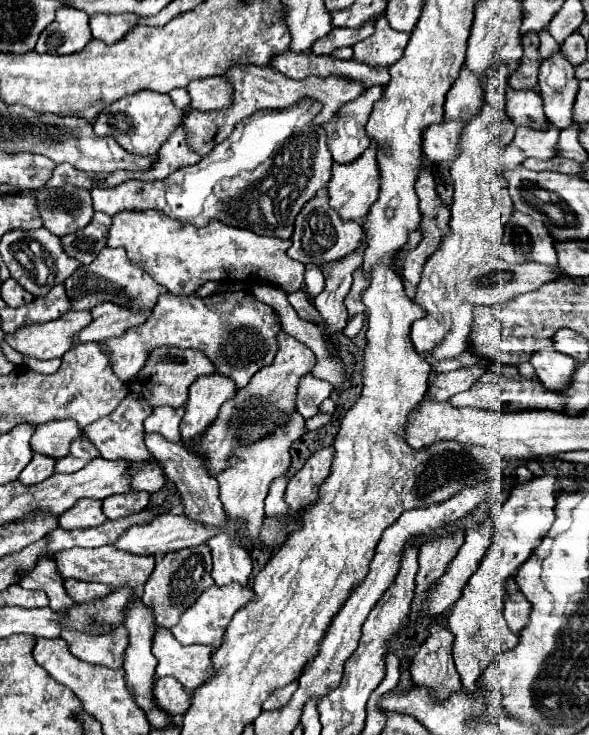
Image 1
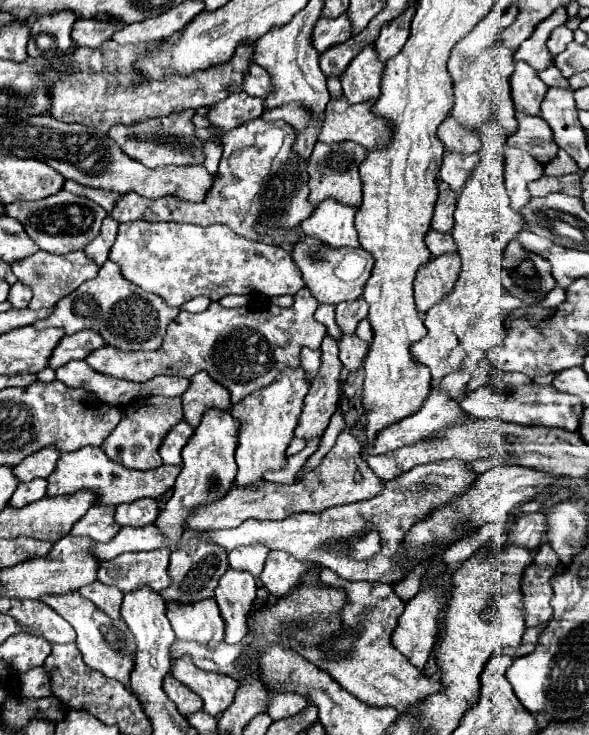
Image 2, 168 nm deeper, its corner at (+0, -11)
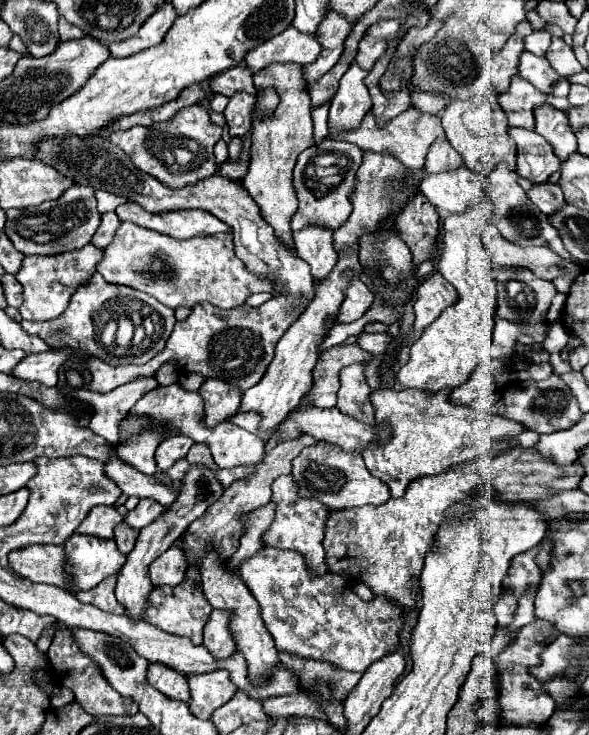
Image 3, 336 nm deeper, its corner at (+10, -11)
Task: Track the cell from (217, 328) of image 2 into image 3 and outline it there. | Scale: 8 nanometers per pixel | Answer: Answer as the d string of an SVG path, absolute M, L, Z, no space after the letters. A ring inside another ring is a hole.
M294 294L294 296L274 296L268 302L252 308L252 306L238 306L230 310L216 308L212 304L198 304L192 308L190 316L178 324L174 324L174 332L166 340L162 352L158 352L152 360L142 366L112 366L100 358L88 358L86 366L92 374L92 382L88 388L92 392L110 392L116 386L132 382L140 376L154 376L164 364L174 362L178 372L190 374L196 372L206 378L226 380L242 390L248 390L256 382L262 380L268 364L274 358L274 346L286 328L304 312L310 298Z

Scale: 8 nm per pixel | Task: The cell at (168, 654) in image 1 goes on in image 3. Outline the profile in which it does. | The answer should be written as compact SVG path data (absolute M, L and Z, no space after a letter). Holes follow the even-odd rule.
M226 670L208 672L202 676L186 676L192 692L192 714L196 718L210 718L210 714L224 706L234 694L236 686L230 682Z

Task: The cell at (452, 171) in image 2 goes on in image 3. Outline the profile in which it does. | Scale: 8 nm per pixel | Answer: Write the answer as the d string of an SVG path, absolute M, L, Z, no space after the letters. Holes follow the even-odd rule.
M466 166L454 168L454 172L438 172L434 176L426 176L420 182L422 194L438 210L448 210L450 214L464 212L468 204L482 196L482 188L484 176L470 172Z

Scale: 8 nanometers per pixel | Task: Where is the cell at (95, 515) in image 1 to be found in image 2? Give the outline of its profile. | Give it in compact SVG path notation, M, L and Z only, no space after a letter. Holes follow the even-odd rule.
M94 504L82 520L72 528L72 536L88 536L94 542L108 542L120 532L120 524L114 520L116 508L108 508L104 504Z

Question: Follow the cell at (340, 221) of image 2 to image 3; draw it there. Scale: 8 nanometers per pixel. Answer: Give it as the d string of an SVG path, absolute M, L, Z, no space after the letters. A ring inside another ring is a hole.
M302 228L298 232L292 232L296 252L310 264L312 276L316 280L326 278L338 262L332 234L334 232L326 232L326 228Z

